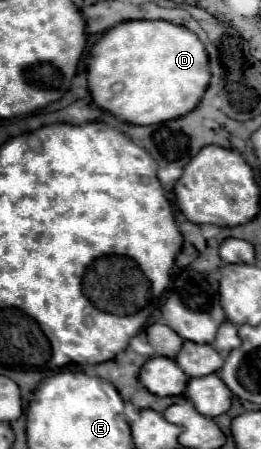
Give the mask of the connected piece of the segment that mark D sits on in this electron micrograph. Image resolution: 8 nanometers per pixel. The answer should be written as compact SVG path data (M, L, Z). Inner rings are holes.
M122 21L108 29L90 51L88 89L94 103L114 117L134 125L154 125L192 111L210 83L208 55L196 33L170 21Z

